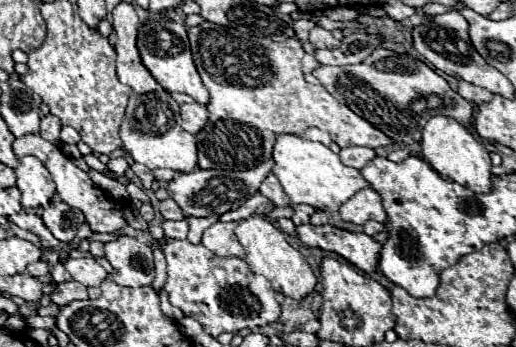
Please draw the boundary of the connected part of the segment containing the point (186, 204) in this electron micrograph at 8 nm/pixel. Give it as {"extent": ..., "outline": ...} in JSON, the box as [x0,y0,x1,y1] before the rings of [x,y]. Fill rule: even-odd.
{"extent":[167,161,273,217],"outline":[[[265,161],[253,169],[247,171],[227,171],[227,175],[223,171],[217,169],[193,169],[189,173],[177,173],[173,177],[173,181],[169,181],[167,191],[169,197],[181,207],[181,211],[185,215],[193,215],[193,217],[209,217],[213,213],[227,213],[233,209],[239,209],[249,197],[253,197],[263,181],[263,177],[267,177],[267,173],[271,173],[273,161]]]}

